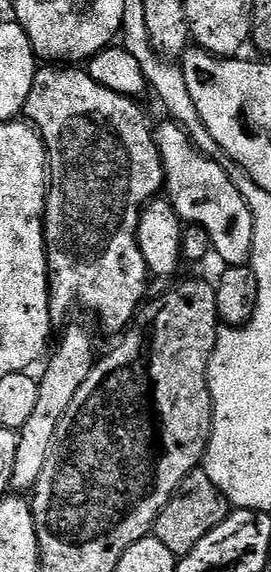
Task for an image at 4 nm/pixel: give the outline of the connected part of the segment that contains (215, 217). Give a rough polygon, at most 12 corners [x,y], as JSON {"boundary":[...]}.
{"boundary":[[174,122],[154,129],[165,192],[241,268],[253,214],[226,167]]}

